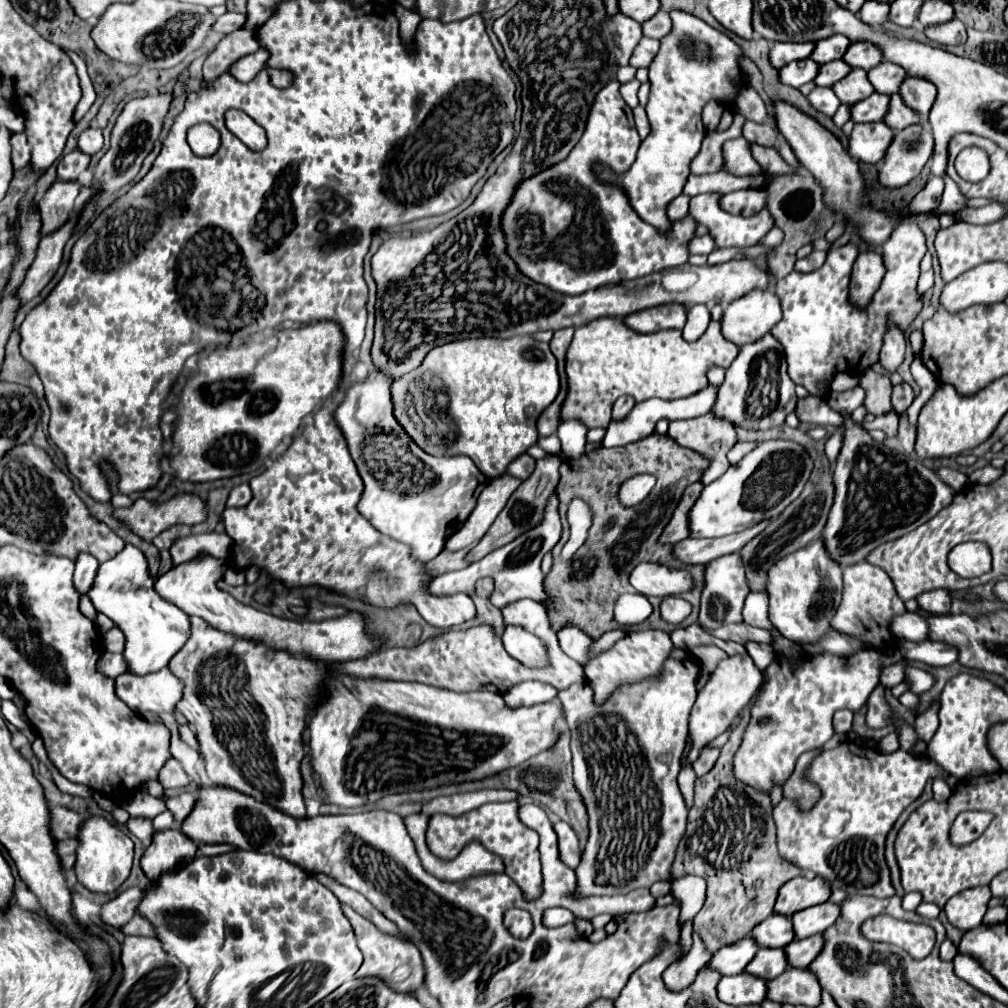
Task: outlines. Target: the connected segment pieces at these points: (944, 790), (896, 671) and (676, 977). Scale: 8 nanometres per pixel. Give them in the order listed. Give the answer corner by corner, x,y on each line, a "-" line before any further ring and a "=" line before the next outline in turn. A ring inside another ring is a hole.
940,778
934,780
934,786
932,786
932,788
934,788
934,798
936,798
938,802
940,802
940,800
948,800
948,796
952,794
952,790
948,788
948,784
942,782
=
902,657
895,665
884,668
880,673
880,683
889,689
899,684
903,681
904,670
907,665
909,665
909,660
=
692,932
692,948
688,950
688,954
684,958
680,958
676,964
672,964
666,972
664,972
664,982
670,990
682,990
688,986
688,982
692,984
692,980
696,978
696,972
710,962
712,952
708,952
704,948
704,942
700,940
700,936
696,936
696,932

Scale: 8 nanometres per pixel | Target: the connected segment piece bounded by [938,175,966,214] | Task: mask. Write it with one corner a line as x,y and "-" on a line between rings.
945,175
943,181
945,184
944,196
942,196
942,204
938,206
938,210
944,210
944,212
954,214
954,212
958,212
958,210
964,208
964,200
966,200
966,198
960,194
958,186
954,184
954,180
949,176

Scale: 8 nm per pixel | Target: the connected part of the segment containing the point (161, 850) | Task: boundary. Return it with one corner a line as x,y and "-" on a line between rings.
170,828
170,830
154,832
152,844
144,850
140,864
148,880
156,880
166,870
182,862
194,860
194,856
196,856
196,844
180,830

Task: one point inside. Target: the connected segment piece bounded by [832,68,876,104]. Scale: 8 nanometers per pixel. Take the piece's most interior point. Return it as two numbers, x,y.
855,87

